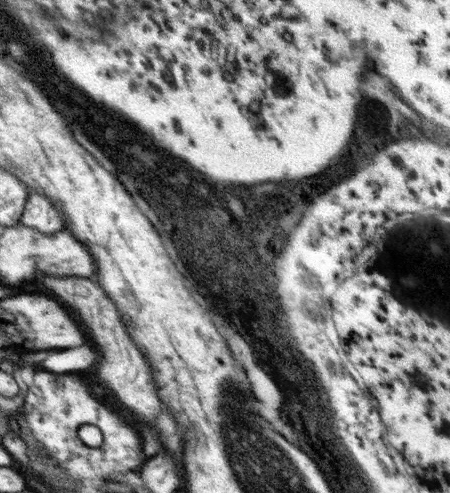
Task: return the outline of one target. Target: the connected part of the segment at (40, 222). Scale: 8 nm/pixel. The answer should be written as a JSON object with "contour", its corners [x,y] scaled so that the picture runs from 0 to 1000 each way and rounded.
{"contour":[[[84,385],[64,389],[44,452],[107,477],[133,469],[142,456],[124,418]]]}

